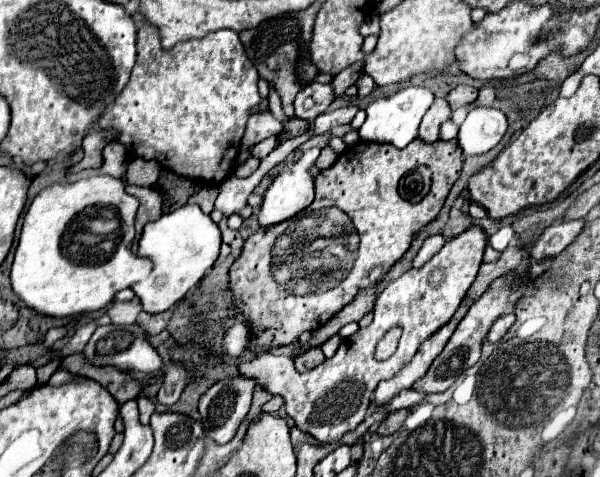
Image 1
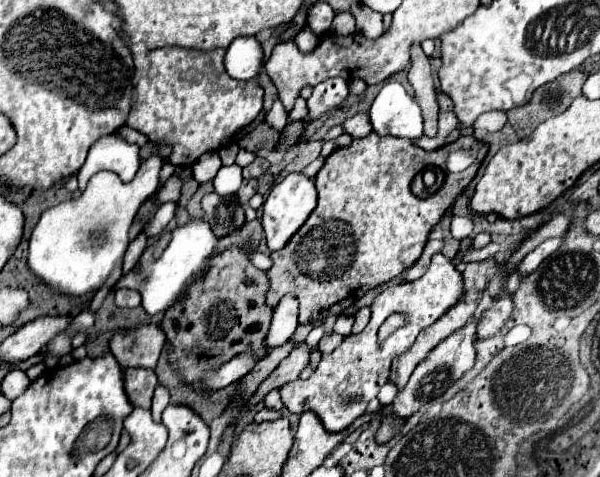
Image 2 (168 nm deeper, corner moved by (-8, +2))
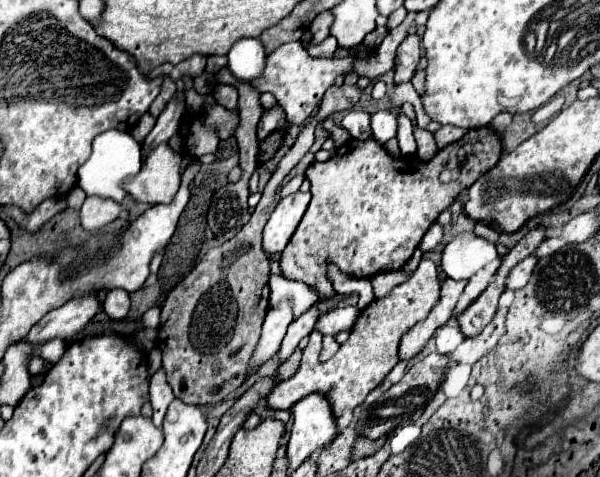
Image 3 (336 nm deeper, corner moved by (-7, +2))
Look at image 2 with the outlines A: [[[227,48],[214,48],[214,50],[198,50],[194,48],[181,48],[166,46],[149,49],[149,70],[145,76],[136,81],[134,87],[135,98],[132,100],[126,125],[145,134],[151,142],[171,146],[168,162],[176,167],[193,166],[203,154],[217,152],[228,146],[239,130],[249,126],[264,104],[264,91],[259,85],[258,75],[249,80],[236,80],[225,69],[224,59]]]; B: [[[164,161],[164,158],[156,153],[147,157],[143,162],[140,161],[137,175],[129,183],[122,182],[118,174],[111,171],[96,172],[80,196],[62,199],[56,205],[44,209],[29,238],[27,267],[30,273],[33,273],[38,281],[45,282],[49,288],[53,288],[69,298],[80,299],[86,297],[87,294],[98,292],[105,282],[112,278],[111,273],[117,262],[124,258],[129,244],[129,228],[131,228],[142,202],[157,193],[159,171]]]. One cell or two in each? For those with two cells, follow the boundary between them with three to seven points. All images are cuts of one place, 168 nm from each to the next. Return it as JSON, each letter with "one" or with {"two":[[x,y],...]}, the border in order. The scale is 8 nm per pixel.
{"A":"one","B":"one"}

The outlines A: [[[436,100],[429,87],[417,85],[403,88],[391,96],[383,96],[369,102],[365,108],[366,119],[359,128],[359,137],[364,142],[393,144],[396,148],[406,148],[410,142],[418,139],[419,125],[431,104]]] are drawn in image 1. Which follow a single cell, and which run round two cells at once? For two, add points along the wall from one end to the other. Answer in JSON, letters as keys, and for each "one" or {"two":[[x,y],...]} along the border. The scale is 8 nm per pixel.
{"A":"one"}

